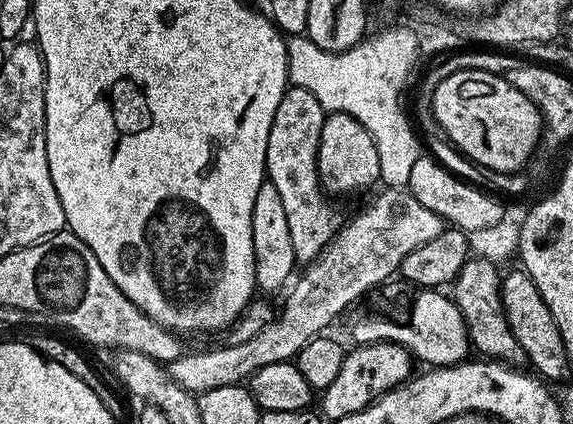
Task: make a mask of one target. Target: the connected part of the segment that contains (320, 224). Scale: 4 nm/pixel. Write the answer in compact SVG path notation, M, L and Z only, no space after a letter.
M288 85L281 96L281 104L277 104L273 128L269 128L265 174L277 188L281 204L285 204L285 220L289 220L289 236L293 240L295 261L299 264L312 262L341 227L341 218L339 220L338 212L331 207L332 199L319 185L319 173L315 167L324 117L323 106L317 104L313 92Z

